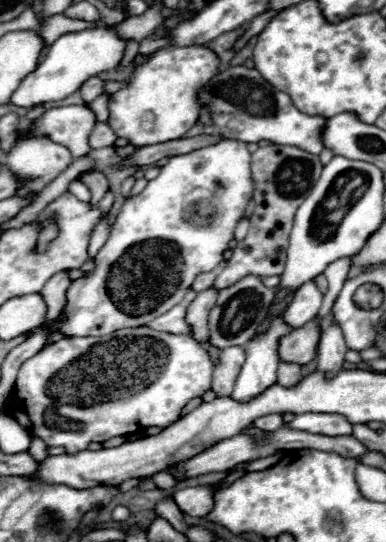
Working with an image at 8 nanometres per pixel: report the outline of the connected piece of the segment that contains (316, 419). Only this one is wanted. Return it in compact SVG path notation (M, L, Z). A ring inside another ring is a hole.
M300 414L294 416L294 420L288 424L294 430L308 430L312 434L324 434L324 436L350 436L352 424L344 420L344 416L336 414Z

